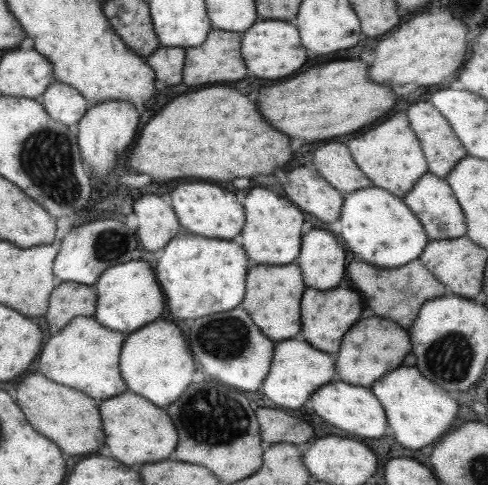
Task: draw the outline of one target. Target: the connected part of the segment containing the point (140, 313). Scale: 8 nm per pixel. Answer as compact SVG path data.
M131 260L113 268L107 268L93 285L97 302L92 317L105 328L117 332L135 332L141 326L153 322L163 312L163 292L155 280L151 266L145 260Z

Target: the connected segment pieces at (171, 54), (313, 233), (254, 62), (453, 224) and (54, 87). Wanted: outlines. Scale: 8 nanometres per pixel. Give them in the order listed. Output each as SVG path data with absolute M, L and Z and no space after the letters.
M160 45L147 58L147 64L155 72L157 80L165 84L179 84L185 64L183 48Z
M313 228L301 238L301 252L297 256L297 266L301 268L305 286L317 290L331 290L345 276L345 248L337 242L337 238L331 232Z
M261 20L255 22L243 36L241 36L241 58L249 74L257 78L283 78L295 74L305 62L305 48L299 42L297 28L283 22L283 20Z
M423 174L415 188L403 196L403 202L407 208L417 216L421 226L425 228L425 234L429 240L443 240L443 238L459 238L466 236L466 223L462 208L455 202L456 198L447 186L445 180L433 176L433 174Z
M55 80L45 88L39 101L45 113L65 126L77 123L91 106L75 88Z

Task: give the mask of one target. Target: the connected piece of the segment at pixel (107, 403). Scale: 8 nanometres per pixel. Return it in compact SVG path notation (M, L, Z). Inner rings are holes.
M133 392L119 394L115 398L102 400L97 404L103 430L105 430L105 446L109 448L111 458L119 460L121 464L145 464L165 460L177 446L177 432L169 420L169 416L155 408L149 400L135 396Z

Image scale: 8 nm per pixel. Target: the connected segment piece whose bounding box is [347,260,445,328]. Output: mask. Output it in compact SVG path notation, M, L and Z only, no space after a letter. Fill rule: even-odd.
M413 260L407 266L403 266L403 268L393 268L391 272L383 270L383 268L375 268L375 266L365 264L365 262L351 262L347 266L347 276L353 282L353 286L359 290L359 294L363 294L361 298L363 298L363 302L367 306L367 312L371 310L369 314L377 314L377 316L389 318L395 324L399 324L401 328L411 326L411 320L415 318L419 306L425 300L441 296L445 292L443 284L439 284L431 276L431 272L427 272L423 268L423 264L419 260ZM395 304L397 304L397 310L395 310Z

